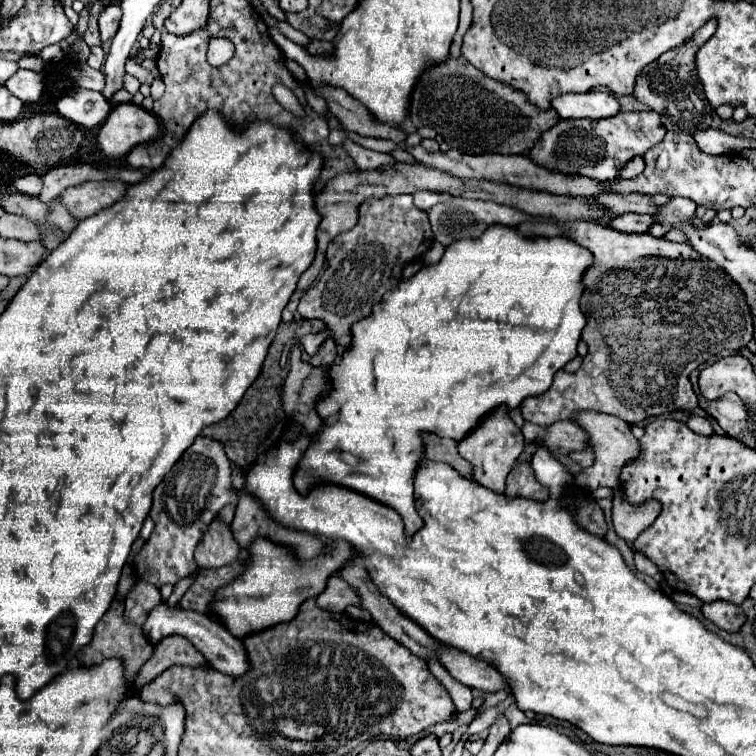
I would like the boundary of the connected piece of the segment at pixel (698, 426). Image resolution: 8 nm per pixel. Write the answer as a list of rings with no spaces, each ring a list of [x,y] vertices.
[[[692,414],[690,418],[688,418],[688,428],[690,430],[694,430],[696,434],[702,434],[702,436],[712,436],[714,434],[714,428],[712,428],[712,424],[710,424],[710,420],[708,418],[704,418],[702,414]]]

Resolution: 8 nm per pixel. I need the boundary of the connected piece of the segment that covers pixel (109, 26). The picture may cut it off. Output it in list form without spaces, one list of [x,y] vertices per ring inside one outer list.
[[[110,4],[102,10],[100,18],[98,18],[98,28],[100,28],[100,38],[102,42],[110,40],[116,34],[116,28],[120,24],[120,16],[122,16],[122,8],[120,4]]]

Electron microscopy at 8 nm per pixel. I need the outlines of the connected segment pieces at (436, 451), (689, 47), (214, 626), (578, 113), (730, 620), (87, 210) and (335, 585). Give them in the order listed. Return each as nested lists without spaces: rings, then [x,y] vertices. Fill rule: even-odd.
[[[422,434],[424,438],[424,444],[426,444],[426,460],[432,460],[432,462],[446,462],[450,464],[452,468],[456,466],[456,470],[462,474],[462,476],[470,476],[470,466],[464,462],[464,470],[460,468],[460,464],[456,462],[454,464],[454,458],[458,448],[456,448],[456,442],[454,440],[448,440],[448,438],[436,438],[434,434]]]
[[[702,26],[692,40],[686,44],[672,48],[664,52],[656,62],[648,64],[638,76],[634,86],[634,98],[646,104],[650,110],[654,110],[660,118],[666,130],[670,132],[688,132],[694,134],[696,130],[706,130],[712,124],[712,106],[706,100],[702,82],[696,72],[696,52],[702,46],[702,38],[712,36],[712,28],[716,26]]]
[[[160,602],[158,606],[154,606],[148,612],[148,618],[142,624],[142,630],[144,630],[146,638],[150,640],[150,644],[158,644],[162,638],[174,636],[174,634],[188,638],[196,646],[196,650],[200,650],[206,656],[206,660],[210,662],[210,666],[214,670],[224,672],[228,676],[240,678],[240,676],[244,676],[250,670],[250,662],[248,662],[248,656],[246,656],[244,642],[234,638],[226,628],[222,628],[222,624],[218,624],[216,620],[212,620],[206,614],[192,612],[192,610],[182,610],[178,606],[170,608],[166,602]]]
[[[590,90],[584,94],[576,94],[576,92],[568,92],[568,94],[560,94],[552,100],[550,104],[560,118],[608,118],[608,116],[616,116],[620,112],[620,104],[618,100],[608,94],[608,92],[600,92],[600,90]]]
[[[724,600],[704,604],[702,614],[706,620],[714,622],[720,630],[726,630],[726,632],[738,632],[746,622],[746,612],[742,610],[742,606],[728,604]]]
[[[112,180],[84,182],[78,186],[66,188],[60,196],[56,196],[56,200],[60,200],[76,220],[84,220],[108,208],[116,200],[120,200],[124,192],[126,192],[124,182],[112,182]]]
[[[332,576],[328,580],[326,590],[316,598],[320,608],[330,612],[344,612],[348,606],[360,606],[358,592],[346,584],[340,576]]]

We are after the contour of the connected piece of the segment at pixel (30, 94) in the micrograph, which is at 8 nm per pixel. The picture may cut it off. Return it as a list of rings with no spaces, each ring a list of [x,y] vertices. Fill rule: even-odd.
[[[18,70],[12,78],[6,80],[6,88],[22,102],[38,102],[42,96],[44,84],[40,74],[32,70]]]

